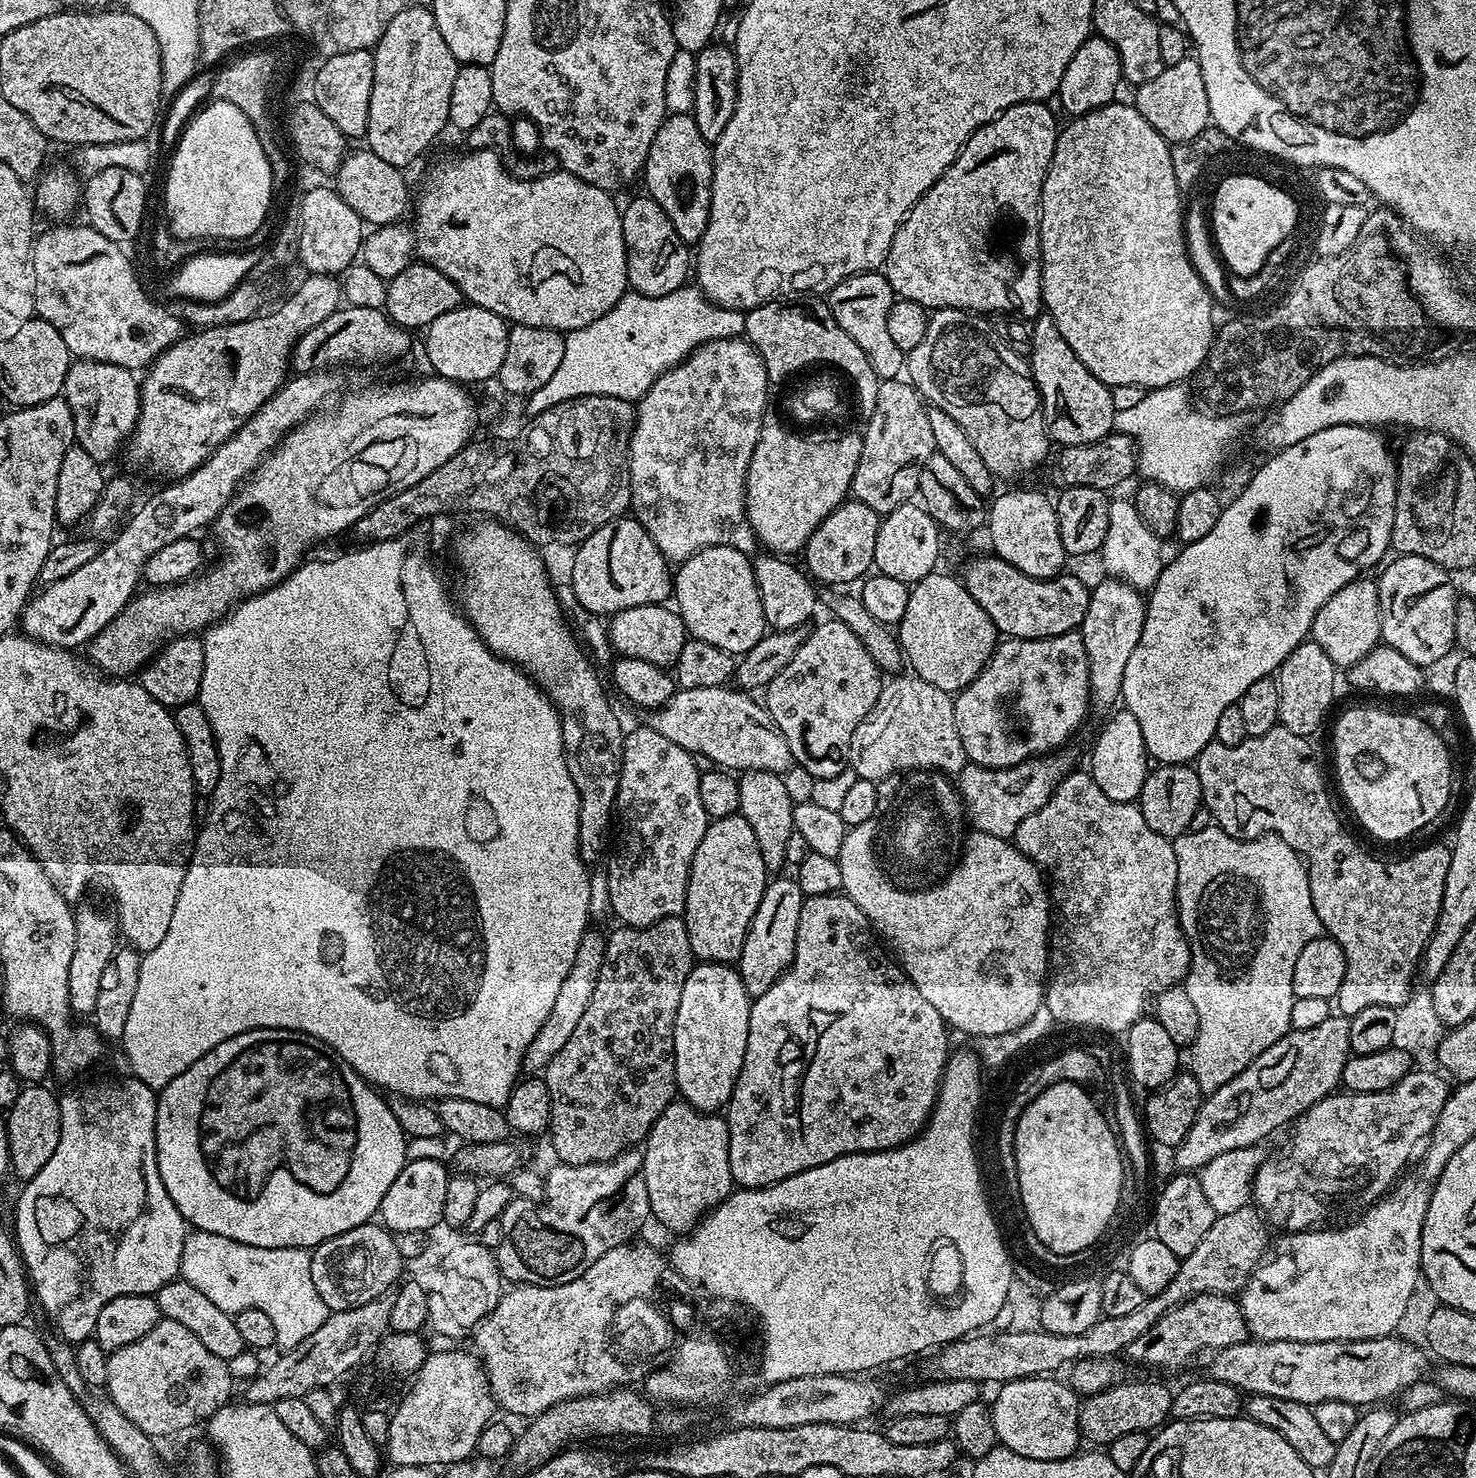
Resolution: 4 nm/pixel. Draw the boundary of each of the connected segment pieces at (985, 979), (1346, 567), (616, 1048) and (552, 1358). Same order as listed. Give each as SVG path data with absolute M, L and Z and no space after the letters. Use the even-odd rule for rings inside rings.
M908 774L903 777L908 788L900 788L892 801L887 801L867 824L848 828L840 847L840 869L842 870L842 892L852 899L854 906L866 914L868 923L881 937L892 943L891 951L906 975L918 986L918 994L942 1014L945 1024L960 1032L969 1032L975 1038L1006 1034L1020 1028L1036 1013L1046 1000L1046 977L1050 972L1050 892L1046 887L1041 869L1026 854L1022 854L1011 839L985 832L967 830L963 832L954 821L961 819L962 801L947 775L944 774Z
M1347 424L1346 426L1330 426L1326 430L1318 430L1318 434L1310 434L1302 438L1302 442L1294 442L1294 446L1279 449L1259 469L1253 471L1245 488L1235 493L1236 500L1223 505L1218 522L1214 522L1214 530L1206 534L1206 538L1198 538L1198 542L1190 542L1181 547L1176 557L1165 563L1158 582L1146 596L1144 625L1142 638L1138 638L1138 646L1134 646L1130 659L1126 662L1126 670L1122 674L1123 707L1134 718L1138 718L1138 727L1142 730L1142 742L1146 746L1149 757L1160 764L1188 764L1195 761L1196 756L1206 745L1213 743L1218 718L1222 710L1233 707L1263 676L1272 676L1279 669L1282 661L1301 642L1309 639L1314 614L1342 586L1357 579L1367 570L1375 569L1376 563L1392 543L1392 527L1394 526L1394 510L1396 509L1396 470L1397 461L1394 452L1379 436L1377 429L1363 424Z
M668 916L649 928L617 927L613 936L607 937L608 945L602 962L602 970L598 974L598 986L594 986L594 994L590 997L590 1006L582 1014L574 1034L570 1034L570 1042L554 1054L554 1058L542 1073L542 1079L546 1082L546 1090L550 1090L550 1102L552 1103L552 1122L550 1125L550 1137L552 1136L552 1148L556 1151L556 1160L570 1166L582 1166L583 1164L601 1164L607 1160L614 1160L623 1152L635 1149L643 1145L652 1131L654 1122L666 1110L668 1104L673 1103L677 1095L676 1087L676 1055L674 1054L674 1026L678 1014L678 1002L682 1002L682 986L686 986L686 978L692 973L694 967L694 953L690 946L690 934L686 930L683 919L680 916Z
M628 1243L619 1244L614 1246L614 1250L606 1250L606 1254L602 1254L602 1258L598 1258L598 1262L586 1270L586 1274L574 1278L574 1282L549 1288L517 1284L501 1295L492 1312L476 1326L474 1337L475 1351L478 1356L480 1351L479 1359L488 1385L492 1388L492 1395L498 1398L499 1407L509 1412L509 1417L531 1418L558 1402L591 1393L593 1381L590 1378L598 1374L602 1367L600 1360L605 1358L605 1329L612 1310L629 1297L648 1292L656 1283L656 1277L660 1274L660 1259L656 1256L659 1249L656 1246L644 1248L631 1247Z

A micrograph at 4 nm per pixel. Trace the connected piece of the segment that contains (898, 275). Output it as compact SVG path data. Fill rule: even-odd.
M1031 100L1025 104L1015 104L1001 112L995 120L989 124L984 124L972 133L972 137L965 142L964 148L956 155L956 161L952 163L918 198L918 202L908 211L908 217L898 226L894 234L894 242L890 242L888 257L885 258L882 265L882 271L890 282L893 293L901 300L913 300L918 302L924 308L935 310L937 308L946 308L955 310L955 308L965 308L968 312L1017 312L1015 314L1020 318L1035 318L1041 315L1042 301L1040 298L1040 195L1042 194L1042 182L1048 173L1050 162L1054 158L1054 146L1058 135L1058 123L1056 118L1048 109L1049 105L1044 102Z

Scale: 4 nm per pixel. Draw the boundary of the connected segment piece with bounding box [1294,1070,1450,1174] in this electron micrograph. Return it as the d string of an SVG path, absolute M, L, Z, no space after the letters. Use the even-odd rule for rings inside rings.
M1409 1070L1397 1084L1381 1092L1353 1094L1344 1090L1325 1096L1295 1121L1299 1141L1335 1149L1355 1164L1380 1164L1379 1169L1396 1174L1415 1150L1416 1143L1427 1141L1431 1136L1438 1114L1442 1114L1442 1106L1446 1106L1450 1095L1449 1081L1439 1071L1416 1071Z

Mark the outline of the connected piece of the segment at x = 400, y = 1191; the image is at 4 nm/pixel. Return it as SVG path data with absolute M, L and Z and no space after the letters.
M420 1156L417 1160L409 1159L404 1169L390 1182L390 1190L380 1203L378 1220L389 1232L409 1232L418 1230L428 1233L435 1224L443 1221L442 1206L446 1203L446 1186L450 1179L450 1168L440 1160L431 1160Z

